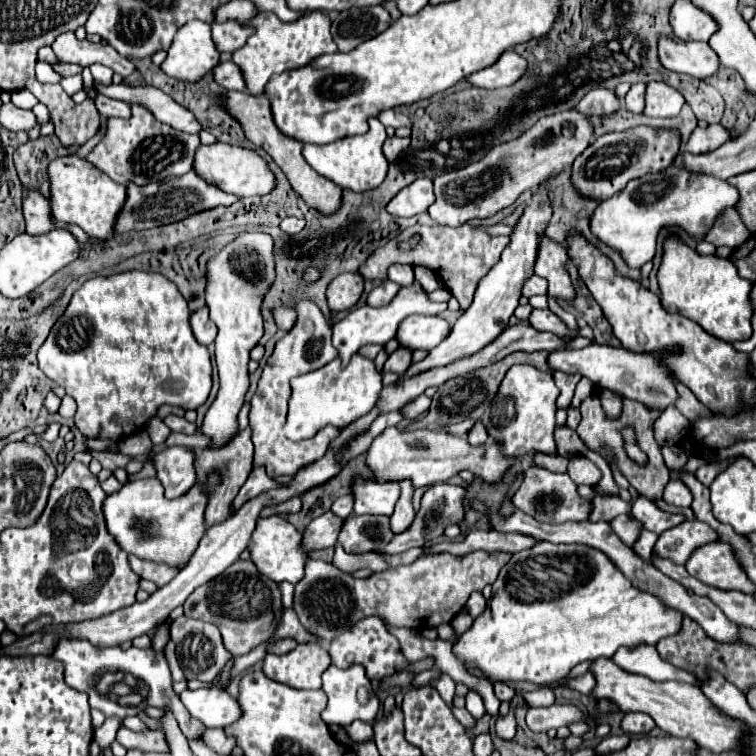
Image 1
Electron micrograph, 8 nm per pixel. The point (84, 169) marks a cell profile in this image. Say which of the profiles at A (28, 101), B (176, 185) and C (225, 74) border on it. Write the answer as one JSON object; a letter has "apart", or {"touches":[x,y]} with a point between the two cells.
{"A":"apart","B":{"touches":[121,209]},"C":"apart"}

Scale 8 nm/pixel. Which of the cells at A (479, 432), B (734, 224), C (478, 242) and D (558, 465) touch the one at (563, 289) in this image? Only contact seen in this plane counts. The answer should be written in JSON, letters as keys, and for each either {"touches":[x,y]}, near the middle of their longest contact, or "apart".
{"A":"apart","B":"apart","C":"apart","D":"apart"}

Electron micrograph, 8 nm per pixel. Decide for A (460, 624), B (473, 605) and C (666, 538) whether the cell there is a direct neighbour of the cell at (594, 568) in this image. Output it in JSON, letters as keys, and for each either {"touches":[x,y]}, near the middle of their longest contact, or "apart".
{"A":{"touches":[467,629]},"B":{"touches":[483,611]},"C":"apart"}

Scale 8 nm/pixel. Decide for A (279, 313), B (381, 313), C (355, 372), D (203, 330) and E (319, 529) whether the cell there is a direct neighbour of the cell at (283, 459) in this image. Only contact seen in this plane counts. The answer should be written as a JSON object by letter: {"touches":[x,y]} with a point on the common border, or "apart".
{"A":{"touches":[295,318]},"B":{"touches":[331,341]},"C":{"touches":[288,407]},"D":"apart","E":"apart"}

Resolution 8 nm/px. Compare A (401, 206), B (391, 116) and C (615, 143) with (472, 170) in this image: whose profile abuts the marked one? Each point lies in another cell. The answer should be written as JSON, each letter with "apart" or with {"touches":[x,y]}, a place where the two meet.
{"A":{"touches":[433,194]},"B":"apart","C":{"touches":[581,152]}}

